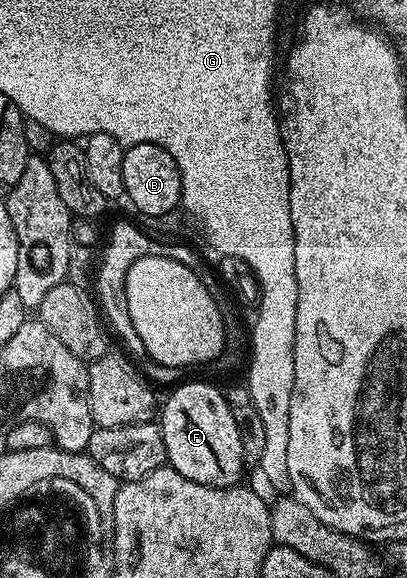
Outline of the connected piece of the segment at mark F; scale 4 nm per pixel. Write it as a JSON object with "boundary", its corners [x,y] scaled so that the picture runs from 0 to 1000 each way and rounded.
{"boundary":[[[445,663],[391,704],[391,737],[400,749],[413,806],[489,839],[580,843],[595,834],[607,789],[592,740],[577,735],[553,678],[514,663]]]}

